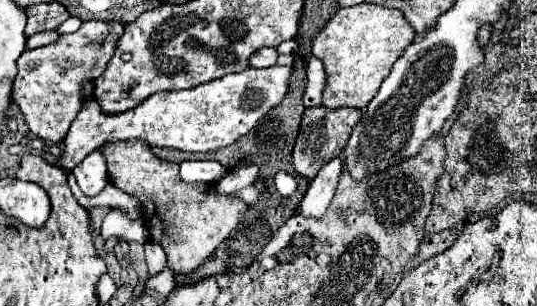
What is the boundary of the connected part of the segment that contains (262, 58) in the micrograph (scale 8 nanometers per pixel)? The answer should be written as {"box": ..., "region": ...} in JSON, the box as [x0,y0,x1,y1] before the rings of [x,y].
{"box":[248,49,278,67],"region":[[[260,49],[248,59],[248,63],[250,63],[250,67],[272,67],[272,65],[276,65],[276,59],[278,59],[276,49]]]}

